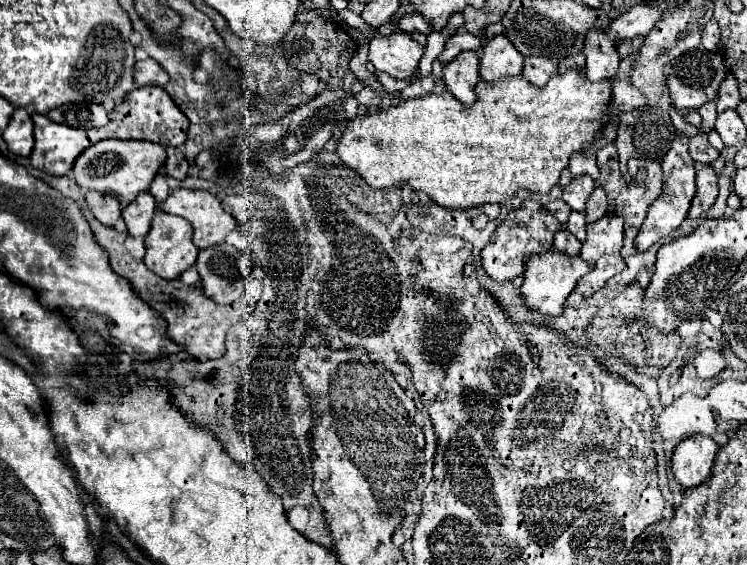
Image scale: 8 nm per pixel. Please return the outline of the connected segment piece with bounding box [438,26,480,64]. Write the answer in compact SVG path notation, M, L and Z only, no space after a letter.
M462 26L462 28L456 30L454 36L450 36L450 38L446 40L446 46L444 46L442 54L438 56L438 62L448 64L450 60L454 60L454 58L456 58L460 52L464 52L464 50L480 50L480 38L472 36L472 34Z

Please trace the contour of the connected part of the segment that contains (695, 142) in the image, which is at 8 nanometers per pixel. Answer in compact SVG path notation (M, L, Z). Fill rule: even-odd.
M698 134L698 136L690 138L690 156L696 162L710 164L720 156L720 152L710 146L710 142L708 142L708 138L704 134Z

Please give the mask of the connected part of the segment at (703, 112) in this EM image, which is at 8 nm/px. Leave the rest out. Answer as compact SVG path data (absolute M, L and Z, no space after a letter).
M712 100L712 102L708 102L708 104L702 104L702 106L698 108L698 114L702 116L702 126L700 126L700 130L702 130L702 132L710 132L710 130L714 128L714 122L716 122L716 116L718 116L718 112L716 112L716 100Z

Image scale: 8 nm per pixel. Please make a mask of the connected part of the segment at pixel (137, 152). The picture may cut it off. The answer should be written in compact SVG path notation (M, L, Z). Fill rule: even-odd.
M102 140L86 148L76 160L68 176L76 180L76 184L82 190L98 190L102 194L112 194L116 200L120 200L120 206L124 208L130 204L140 192L146 192L154 176L158 174L158 168L166 160L166 150L160 144L154 142L142 142L142 140Z

